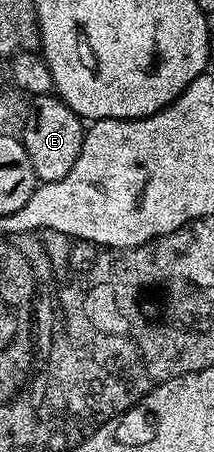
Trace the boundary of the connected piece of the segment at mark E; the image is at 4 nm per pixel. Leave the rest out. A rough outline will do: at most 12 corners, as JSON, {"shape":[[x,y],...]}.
{"shape":[[57,95],[30,98],[21,140],[40,182],[73,171],[84,122]]}

